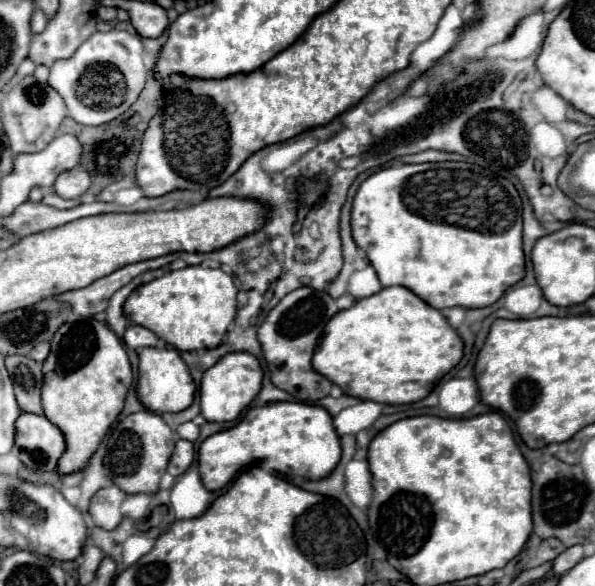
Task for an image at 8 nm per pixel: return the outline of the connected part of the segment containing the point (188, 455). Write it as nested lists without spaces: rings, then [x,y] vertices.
[[[179,440],[175,444],[175,450],[173,450],[173,456],[171,456],[171,462],[169,462],[169,468],[167,472],[173,474],[173,476],[181,476],[193,462],[193,444],[189,440]]]

